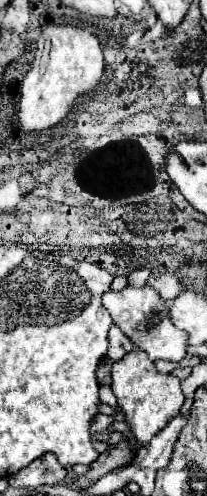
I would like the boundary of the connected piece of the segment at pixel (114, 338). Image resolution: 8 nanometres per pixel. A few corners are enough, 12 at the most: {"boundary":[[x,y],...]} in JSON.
{"boundary":[[117,325],[109,329],[111,361],[125,357],[133,349],[133,343]]}

